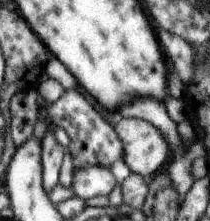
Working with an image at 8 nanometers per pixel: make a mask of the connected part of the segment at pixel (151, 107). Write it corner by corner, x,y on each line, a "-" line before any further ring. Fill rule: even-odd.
135,100
133,106
131,104
125,104
121,106
121,110
117,110
115,113
105,114
111,124
119,122
121,118
145,118
147,122
156,126
161,134
164,135
165,140
168,142
168,147
170,148
171,157
173,155
184,155
188,147
177,133
177,123
175,123
167,111
163,110
163,103
159,104
157,100

